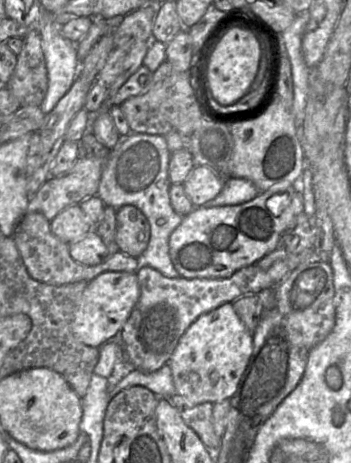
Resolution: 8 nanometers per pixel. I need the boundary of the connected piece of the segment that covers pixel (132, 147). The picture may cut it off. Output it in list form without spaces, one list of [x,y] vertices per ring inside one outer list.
[[[131,133],[109,152],[96,195],[106,206],[118,210],[124,205],[132,205],[145,215],[150,224],[150,239],[138,259],[165,277],[177,278],[180,274],[169,255],[169,238],[182,222],[183,216],[174,211],[170,202],[168,167],[171,155],[165,136]]]

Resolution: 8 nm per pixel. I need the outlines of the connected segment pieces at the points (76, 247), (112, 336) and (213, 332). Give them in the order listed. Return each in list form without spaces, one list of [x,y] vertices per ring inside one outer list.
[[[95,229],[68,244],[73,260],[86,266],[101,264],[112,253],[112,249],[105,245]]]
[[[104,272],[89,281],[74,313],[72,332],[83,344],[99,348],[116,340],[140,297],[136,273]]]
[[[232,303],[202,314],[180,338],[168,361],[176,394],[198,405],[230,399],[246,370],[253,351],[253,334],[236,314]]]

